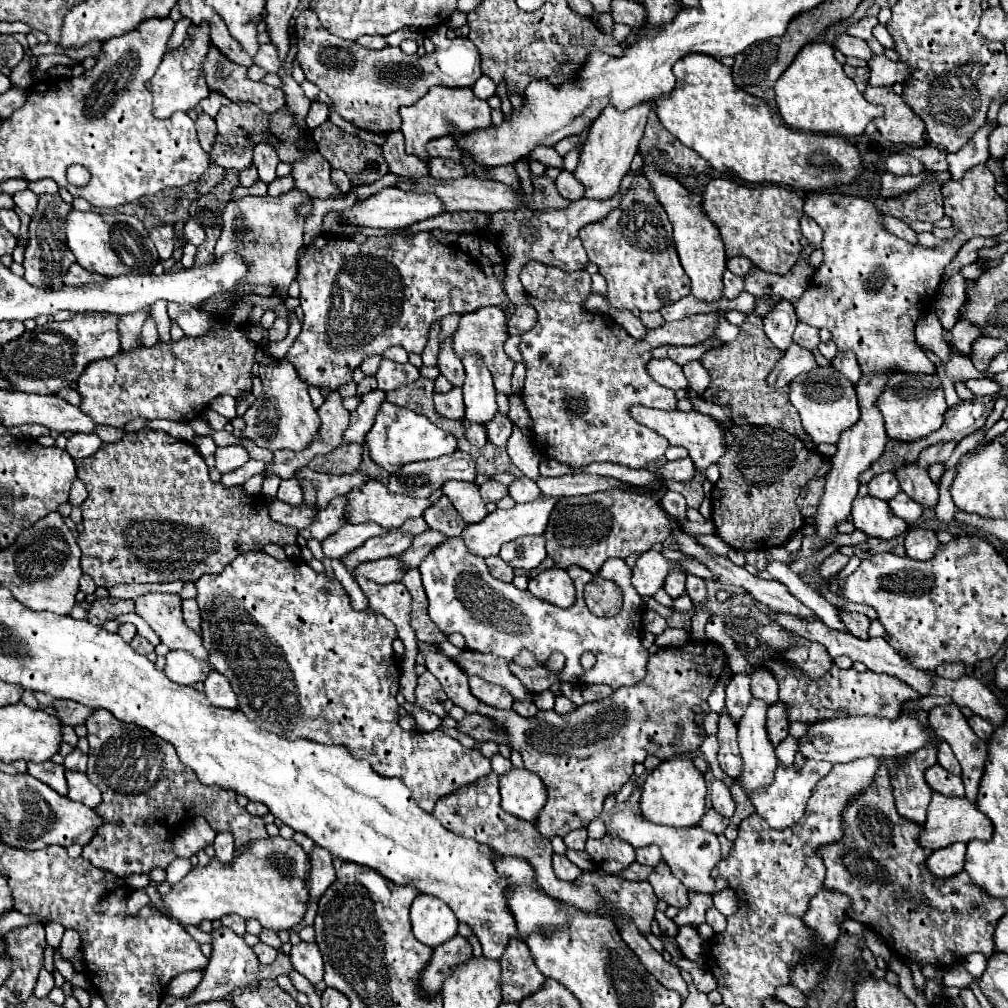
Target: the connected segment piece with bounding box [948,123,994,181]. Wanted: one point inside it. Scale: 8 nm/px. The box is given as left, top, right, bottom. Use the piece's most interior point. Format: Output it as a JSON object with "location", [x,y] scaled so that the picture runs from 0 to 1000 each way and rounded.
{"location":[967,151]}

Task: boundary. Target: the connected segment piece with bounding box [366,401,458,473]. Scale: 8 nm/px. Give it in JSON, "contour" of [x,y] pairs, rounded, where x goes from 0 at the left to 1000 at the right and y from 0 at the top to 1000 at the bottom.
{"contour":[[[385,398],[379,400],[379,404],[373,412],[373,420],[363,432],[363,439],[365,439],[369,455],[375,461],[379,461],[381,465],[385,465],[387,469],[393,469],[399,461],[403,461],[407,457],[433,455],[438,451],[446,451],[454,445],[454,438],[440,426],[433,424],[425,414],[411,410],[407,406],[401,406],[401,404],[389,402]]]}

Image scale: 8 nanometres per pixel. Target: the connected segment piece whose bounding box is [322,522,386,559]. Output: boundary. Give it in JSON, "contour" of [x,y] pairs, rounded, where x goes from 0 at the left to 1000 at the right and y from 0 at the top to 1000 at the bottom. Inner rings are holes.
{"contour":[[[370,518],[343,521],[335,529],[321,535],[319,545],[321,545],[321,551],[325,555],[339,555],[339,553],[343,553],[345,547],[351,547],[367,533],[373,533],[379,529],[383,529],[383,525],[379,525],[377,521]]]}

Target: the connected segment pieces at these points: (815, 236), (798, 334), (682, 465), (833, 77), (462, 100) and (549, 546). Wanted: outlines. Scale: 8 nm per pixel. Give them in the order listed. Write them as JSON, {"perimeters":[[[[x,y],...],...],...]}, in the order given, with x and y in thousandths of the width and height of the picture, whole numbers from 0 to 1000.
{"perimeters":[[[[798,213],[794,217],[794,225],[796,225],[796,233],[804,239],[804,243],[813,247],[815,245],[815,227],[813,227],[813,223],[810,223],[804,215]]],[[[792,320],[790,328],[788,328],[788,338],[798,344],[798,346],[810,346],[812,340],[813,340],[813,334],[812,334],[812,326],[806,324],[806,322],[800,322],[800,320]]],[[[685,453],[663,457],[657,465],[653,465],[653,471],[657,475],[667,475],[667,477],[685,477],[688,473],[688,459]]],[[[802,43],[780,72],[770,80],[770,104],[780,124],[794,130],[823,132],[835,136],[855,134],[859,124],[875,114],[875,104],[865,104],[849,88],[847,80],[835,70],[821,43]]],[[[431,86],[427,88],[413,104],[399,106],[399,132],[403,136],[403,152],[413,154],[419,160],[425,160],[427,154],[423,152],[425,140],[433,136],[440,136],[440,118],[448,122],[456,132],[466,132],[470,128],[480,128],[488,124],[486,106],[482,100],[470,96],[468,88],[446,88],[446,86]]],[[[595,487],[575,493],[560,493],[546,511],[542,525],[542,547],[552,563],[563,564],[573,561],[585,568],[593,568],[599,557],[607,553],[621,555],[623,551],[637,551],[653,537],[665,533],[667,513],[657,501],[637,489],[629,487]]]]}

